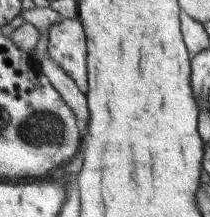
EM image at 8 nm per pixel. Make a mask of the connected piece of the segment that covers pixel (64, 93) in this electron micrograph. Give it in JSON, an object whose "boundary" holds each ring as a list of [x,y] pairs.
{"boundary":[[[50,56],[43,58],[40,64],[40,70],[51,82],[51,85],[59,92],[63,101],[71,108],[76,117],[76,124],[81,128],[81,135],[85,136],[88,126],[88,107],[86,96],[83,95],[75,85],[75,82],[54,62]]]}

